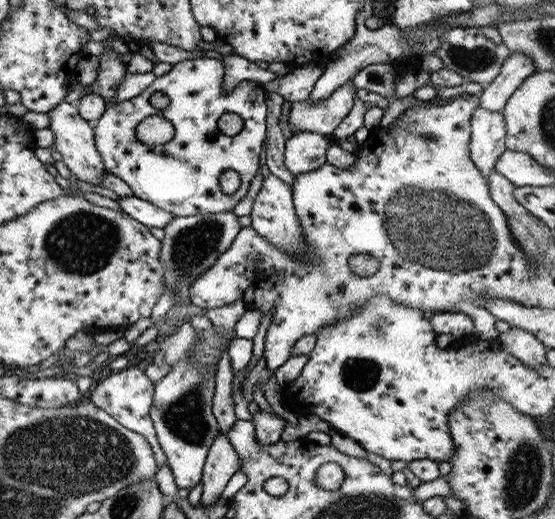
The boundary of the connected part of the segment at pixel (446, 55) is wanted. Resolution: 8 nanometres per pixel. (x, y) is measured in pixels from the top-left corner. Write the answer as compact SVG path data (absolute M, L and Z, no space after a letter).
M485 25L480 27L453 27L447 29L441 35L440 41L434 50L434 55L443 63L443 67L456 72L467 81L478 82L483 86L491 82L492 78L495 78L495 75L499 72L509 53L510 50L502 43L498 30Z

